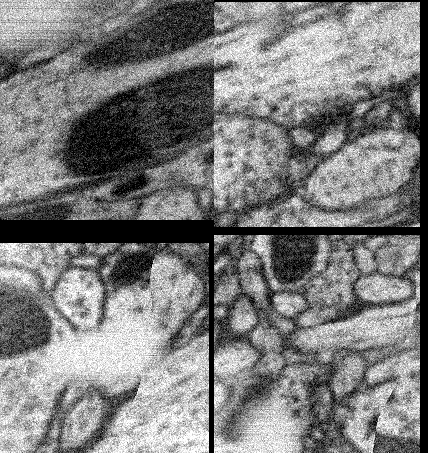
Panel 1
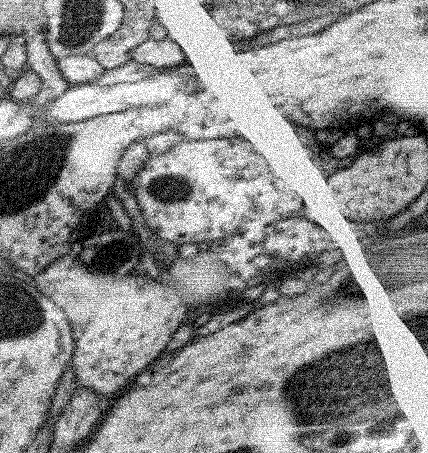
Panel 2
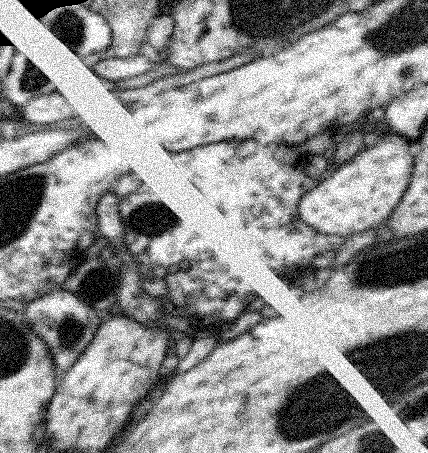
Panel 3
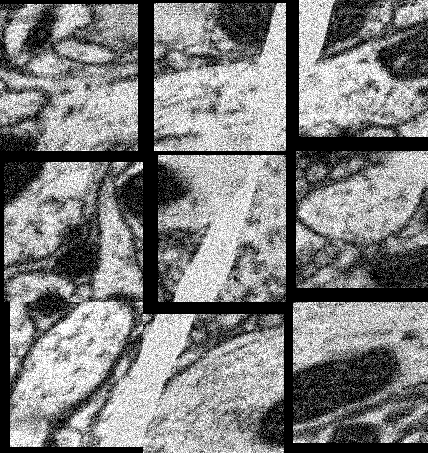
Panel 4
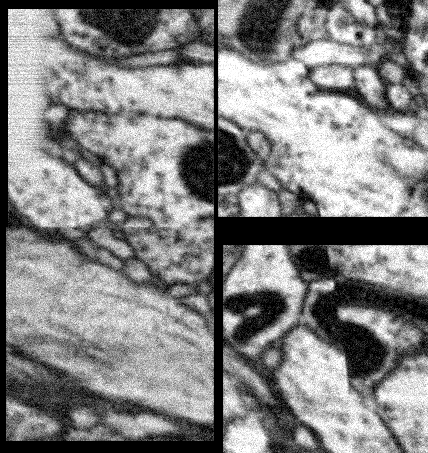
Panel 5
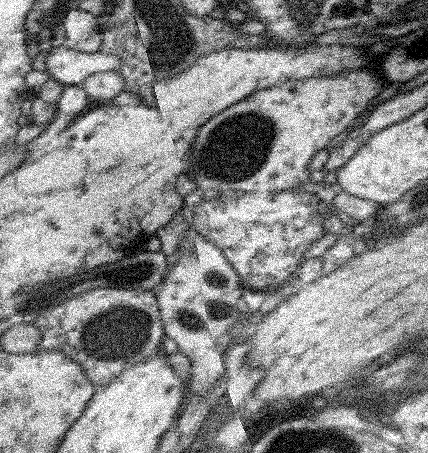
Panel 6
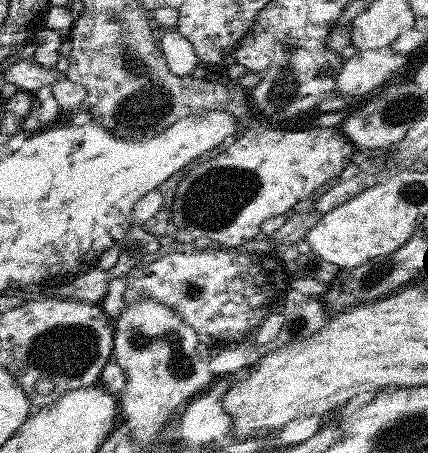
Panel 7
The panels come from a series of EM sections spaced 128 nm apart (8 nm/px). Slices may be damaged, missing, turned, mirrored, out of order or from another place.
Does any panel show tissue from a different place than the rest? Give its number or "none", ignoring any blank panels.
none

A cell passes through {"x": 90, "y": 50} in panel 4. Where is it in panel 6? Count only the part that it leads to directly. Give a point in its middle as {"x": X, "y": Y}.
{"x": 66, "y": 66}

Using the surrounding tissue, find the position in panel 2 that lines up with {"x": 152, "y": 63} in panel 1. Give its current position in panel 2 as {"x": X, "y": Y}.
{"x": 354, "y": 318}

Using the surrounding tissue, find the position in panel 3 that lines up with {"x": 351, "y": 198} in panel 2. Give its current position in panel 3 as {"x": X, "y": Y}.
{"x": 327, "y": 210}

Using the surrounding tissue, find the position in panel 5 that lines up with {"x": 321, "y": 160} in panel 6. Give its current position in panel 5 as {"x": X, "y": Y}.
{"x": 121, "y": 189}

